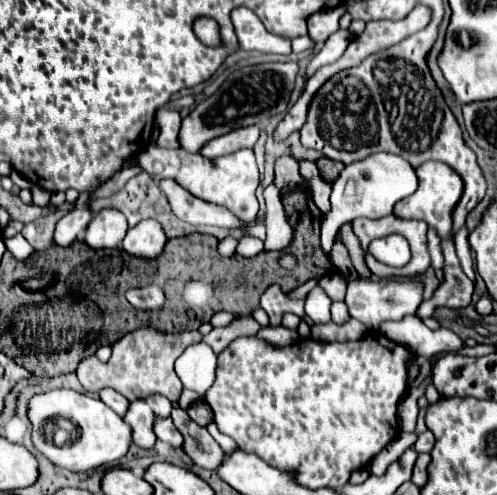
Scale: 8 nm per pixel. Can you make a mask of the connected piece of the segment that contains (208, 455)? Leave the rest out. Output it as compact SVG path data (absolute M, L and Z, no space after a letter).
M173 405L171 419L173 419L175 427L181 429L181 433L185 437L183 449L193 459L193 463L203 469L219 469L221 461L225 461L225 453L217 445L217 441L213 441L209 431L205 427L199 427L197 423L193 423L189 419L189 415L177 405Z

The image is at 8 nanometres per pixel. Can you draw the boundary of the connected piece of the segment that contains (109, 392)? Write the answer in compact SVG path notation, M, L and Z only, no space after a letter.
M103 389L101 393L99 393L99 397L101 397L101 401L107 405L107 407L111 407L115 413L119 413L121 417L127 413L127 409L129 409L129 401L125 399L125 397L121 397L121 393L117 393L117 391L113 391L113 389Z

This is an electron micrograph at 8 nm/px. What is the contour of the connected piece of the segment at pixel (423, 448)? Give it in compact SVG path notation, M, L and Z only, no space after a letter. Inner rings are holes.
M427 429L425 433L419 435L419 439L417 439L417 443L413 445L413 449L415 449L417 453L431 453L433 443L435 443L435 437L433 437L433 433Z

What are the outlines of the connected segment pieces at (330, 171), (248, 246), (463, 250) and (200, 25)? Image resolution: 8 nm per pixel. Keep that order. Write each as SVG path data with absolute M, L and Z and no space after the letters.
M321 157L315 161L317 163L317 169L323 177L323 181L327 183L333 183L337 179L337 173L341 171L341 163L339 161L333 161L333 159L327 159L327 157Z
M247 235L243 236L237 245L237 253L246 258L253 258L253 255L257 255L259 251L263 250L264 243L261 240Z
M459 229L455 233L455 247L457 247L457 255L461 259L461 267L465 271L465 275L475 281L475 273L473 273L473 263L471 263L471 253L469 253L469 243L467 243L467 229Z
M199 17L193 25L193 31L195 31L197 39L207 47L221 47L221 43L223 43L217 21L211 21L209 17Z

